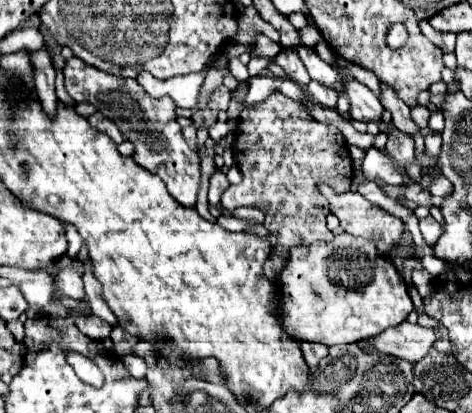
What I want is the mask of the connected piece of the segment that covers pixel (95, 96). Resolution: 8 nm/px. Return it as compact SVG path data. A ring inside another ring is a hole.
M71 57L65 67L65 89L75 103L91 103L99 113L111 119L119 131L133 143L133 161L153 175L159 175L167 185L167 191L183 207L195 207L199 185L201 185L201 159L187 145L177 123L177 105L169 97L153 99L135 79L115 77L111 73L101 73L99 69Z

